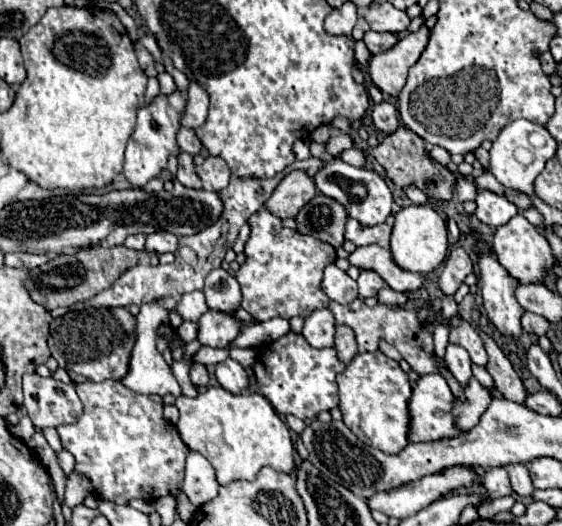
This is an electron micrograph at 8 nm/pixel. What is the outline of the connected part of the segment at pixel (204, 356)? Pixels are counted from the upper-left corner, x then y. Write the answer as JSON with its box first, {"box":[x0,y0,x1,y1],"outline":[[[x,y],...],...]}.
{"box":[194,347,228,366],"outline":[[[200,347],[200,351],[194,355],[194,361],[200,361],[200,363],[206,366],[216,365],[226,360],[228,357],[228,349],[212,349],[212,347]]]}

